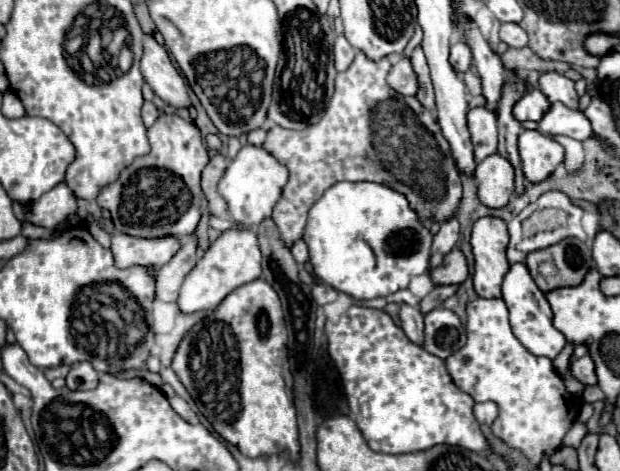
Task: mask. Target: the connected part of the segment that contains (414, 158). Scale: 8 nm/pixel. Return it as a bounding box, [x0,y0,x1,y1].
[263,52,461,248]

